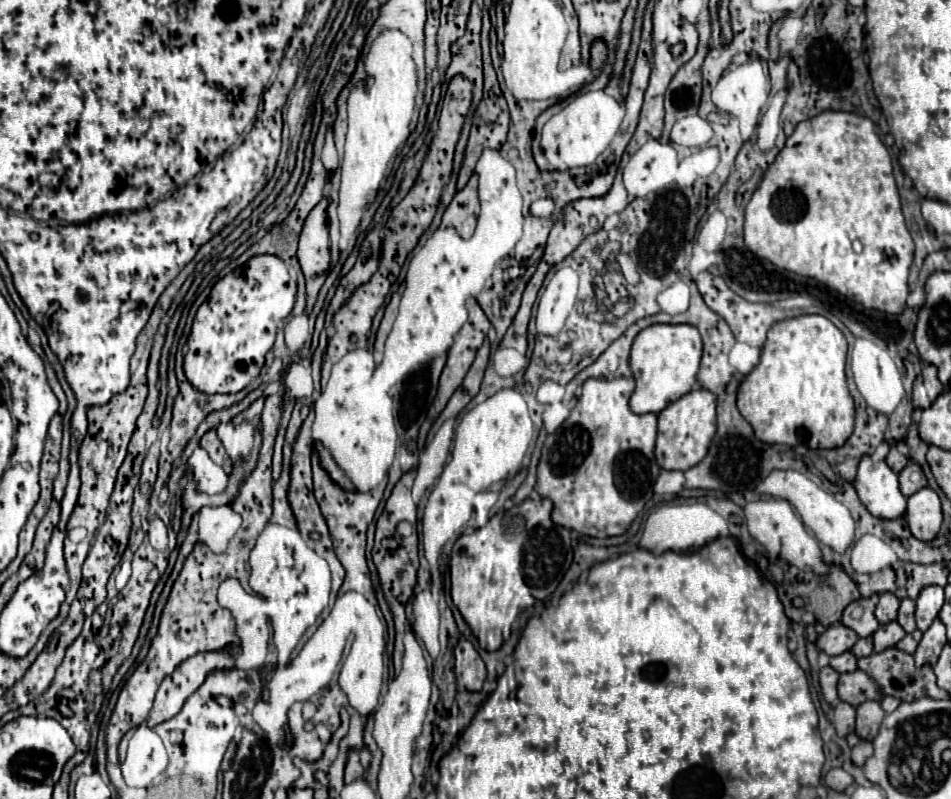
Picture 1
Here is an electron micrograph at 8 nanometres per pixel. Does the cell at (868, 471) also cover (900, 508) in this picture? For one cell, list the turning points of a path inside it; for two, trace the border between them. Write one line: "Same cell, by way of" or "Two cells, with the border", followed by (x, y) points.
Same cell, by way of (888, 504)

